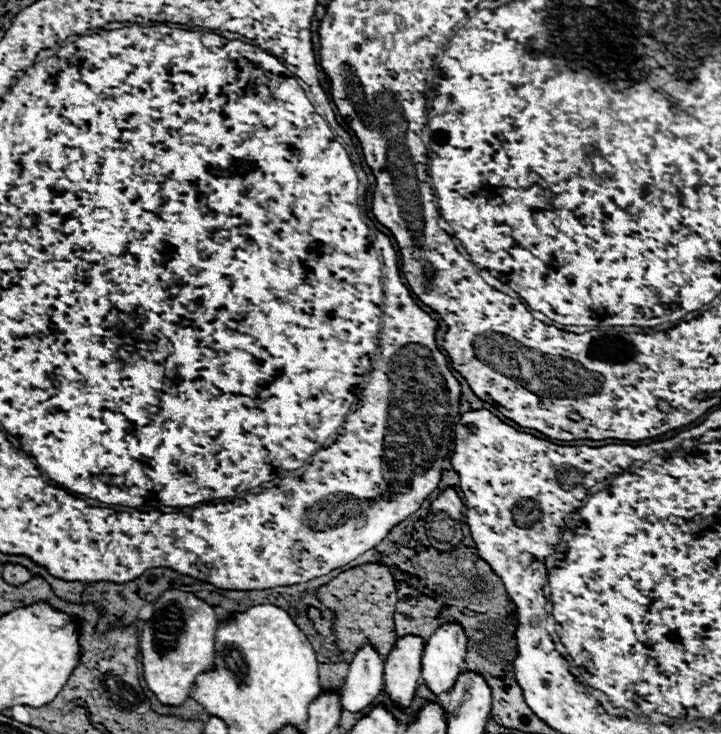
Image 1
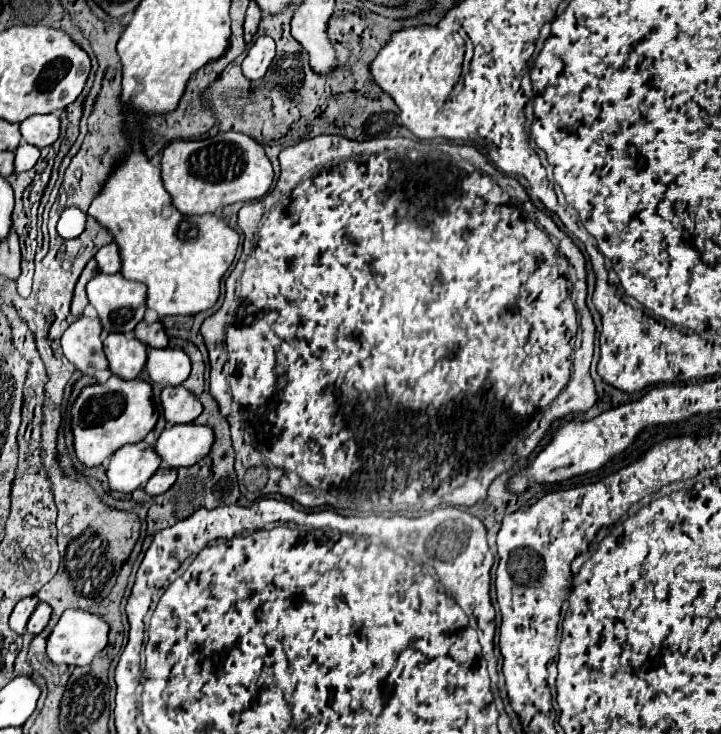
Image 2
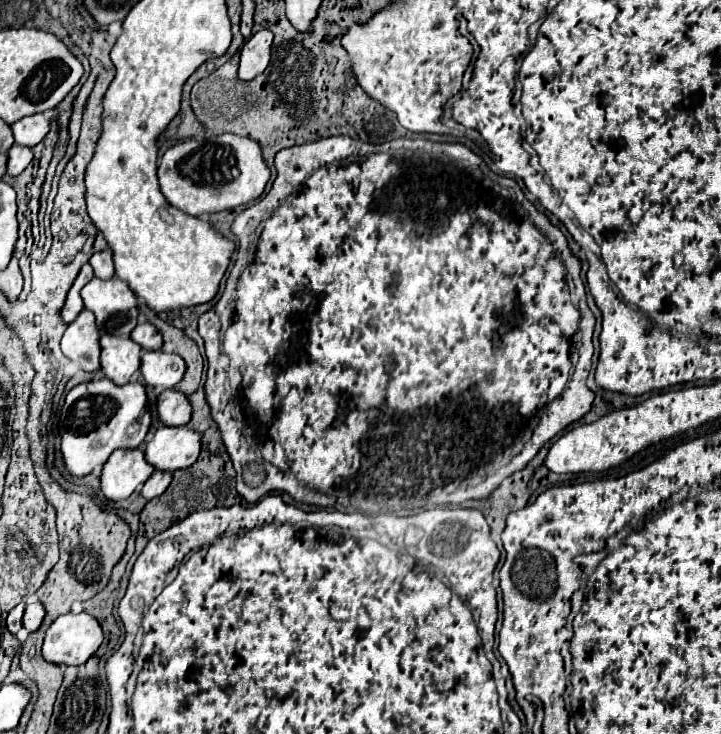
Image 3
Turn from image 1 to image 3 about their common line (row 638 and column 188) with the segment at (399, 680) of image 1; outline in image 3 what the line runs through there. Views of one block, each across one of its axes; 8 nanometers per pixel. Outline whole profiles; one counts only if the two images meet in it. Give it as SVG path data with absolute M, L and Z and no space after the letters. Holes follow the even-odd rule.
M164 390L158 396L158 416L166 426L184 426L192 418L192 406L186 394L178 390Z

